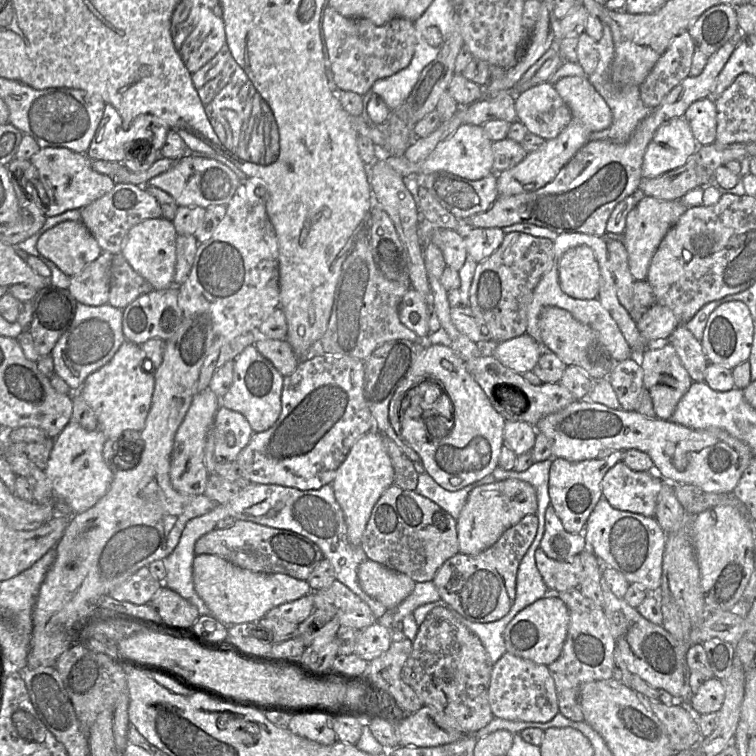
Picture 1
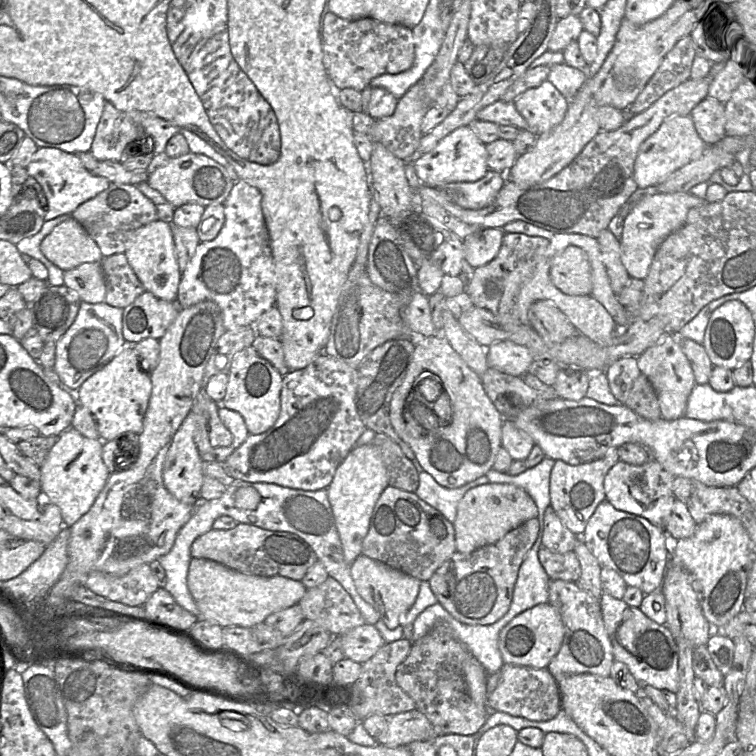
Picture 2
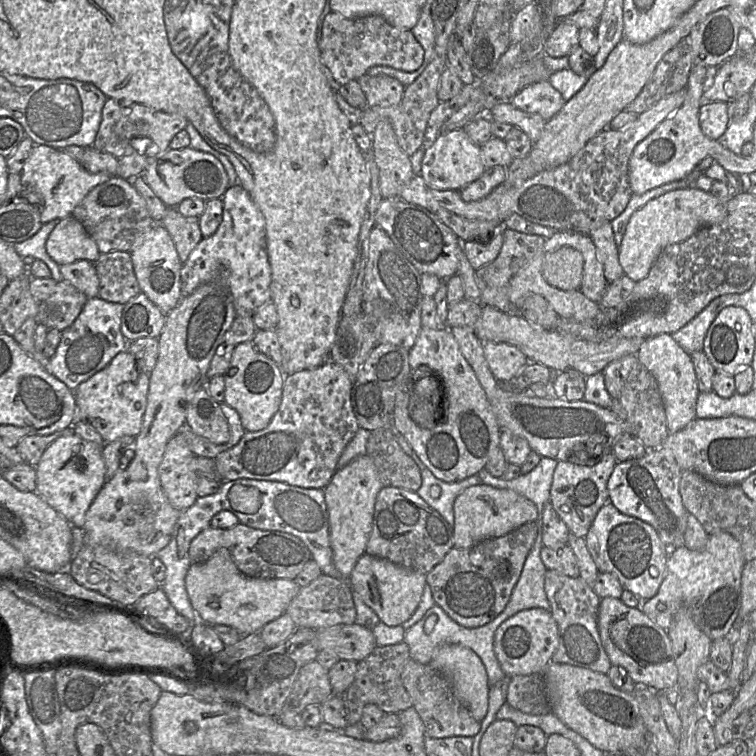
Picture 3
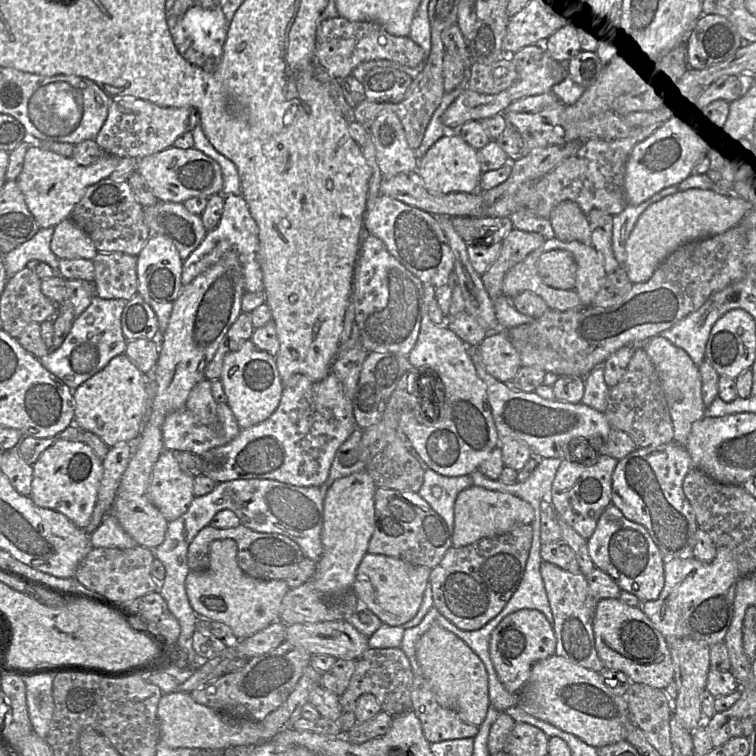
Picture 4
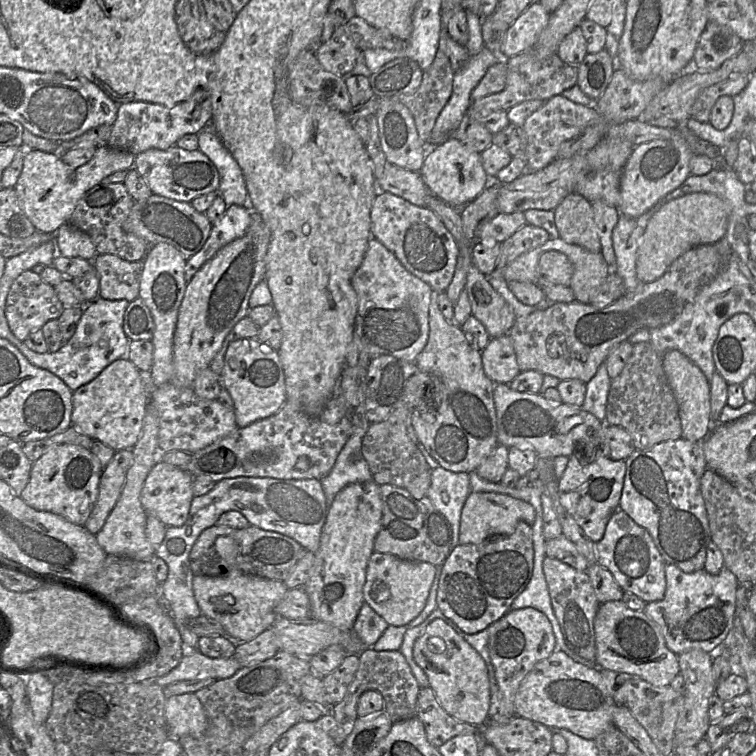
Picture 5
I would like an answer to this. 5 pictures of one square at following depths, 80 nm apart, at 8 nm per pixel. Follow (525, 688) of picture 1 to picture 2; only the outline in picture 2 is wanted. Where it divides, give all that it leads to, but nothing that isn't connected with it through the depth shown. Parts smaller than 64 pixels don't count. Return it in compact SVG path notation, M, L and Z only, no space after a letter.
M504 663L499 673L500 681L487 698L489 711L504 712L531 721L547 721L561 710L558 684L547 668L535 669Z

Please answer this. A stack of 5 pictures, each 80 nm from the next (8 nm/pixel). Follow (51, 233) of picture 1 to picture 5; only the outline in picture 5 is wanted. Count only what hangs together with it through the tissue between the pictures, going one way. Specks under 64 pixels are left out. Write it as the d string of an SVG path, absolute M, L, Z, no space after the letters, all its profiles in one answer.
M65 223L54 234L56 254L64 257L78 257L92 261L97 255L95 245L88 234Z

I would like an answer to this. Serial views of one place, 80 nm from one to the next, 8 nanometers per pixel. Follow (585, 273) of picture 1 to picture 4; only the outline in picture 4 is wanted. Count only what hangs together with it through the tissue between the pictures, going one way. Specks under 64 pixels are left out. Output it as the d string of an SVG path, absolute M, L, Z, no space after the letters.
M550 250L537 261L537 270L542 281L559 290L574 290L577 264L573 255L566 250Z

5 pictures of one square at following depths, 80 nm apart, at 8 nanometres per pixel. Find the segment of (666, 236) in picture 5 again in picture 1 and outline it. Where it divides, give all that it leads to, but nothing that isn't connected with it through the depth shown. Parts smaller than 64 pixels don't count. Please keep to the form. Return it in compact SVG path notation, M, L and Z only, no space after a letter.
M644 197L628 214L622 241L628 252L630 272L636 280L646 280L651 259L660 242L688 209L680 200Z

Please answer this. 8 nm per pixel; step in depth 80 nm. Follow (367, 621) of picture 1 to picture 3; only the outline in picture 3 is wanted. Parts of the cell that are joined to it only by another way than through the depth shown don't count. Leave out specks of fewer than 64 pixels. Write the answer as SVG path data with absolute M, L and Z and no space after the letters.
M322 573L309 585L300 589L290 602L286 613L294 621L296 629L320 630L336 625L352 625L356 620L356 607L352 592L348 579L338 579Z

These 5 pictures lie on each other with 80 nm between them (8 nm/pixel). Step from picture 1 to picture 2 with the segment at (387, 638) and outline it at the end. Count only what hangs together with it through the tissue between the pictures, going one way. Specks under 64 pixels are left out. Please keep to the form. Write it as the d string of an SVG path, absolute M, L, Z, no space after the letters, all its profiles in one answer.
M364 624L339 636L346 659L363 664L372 658L385 642L375 625Z

